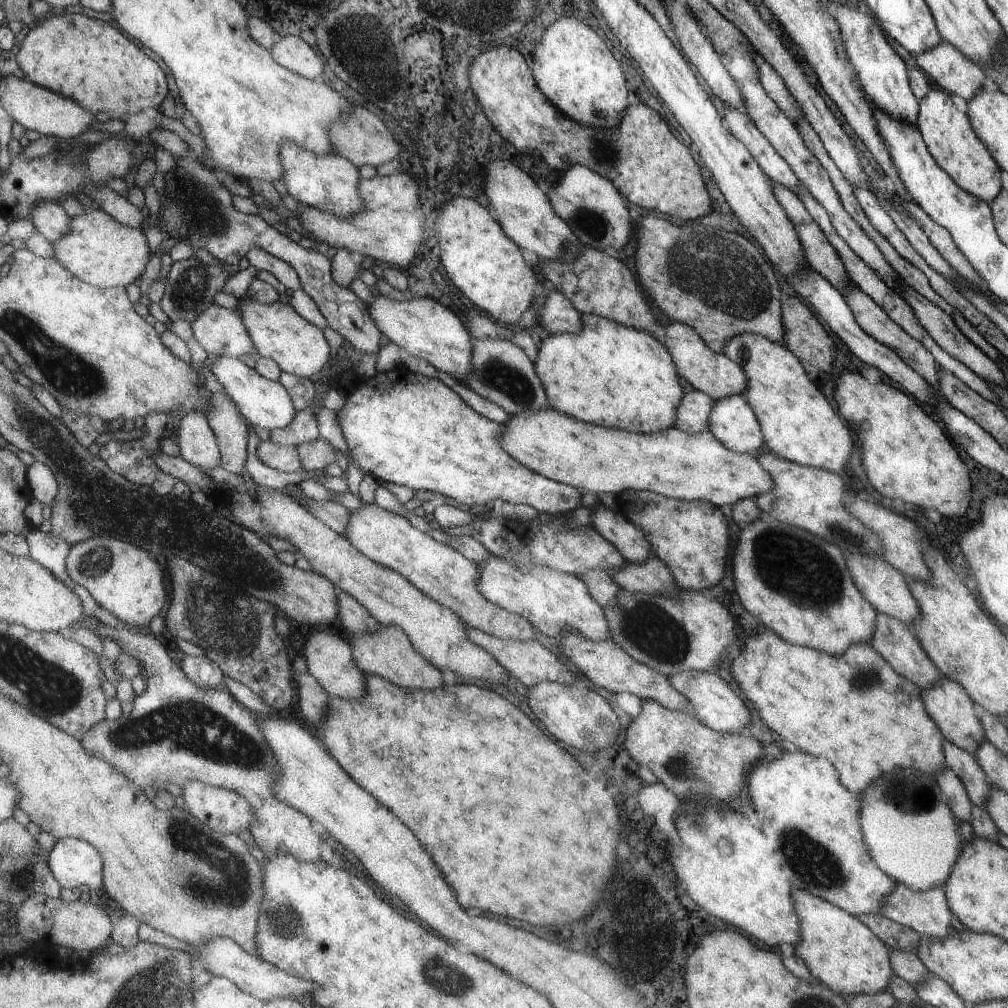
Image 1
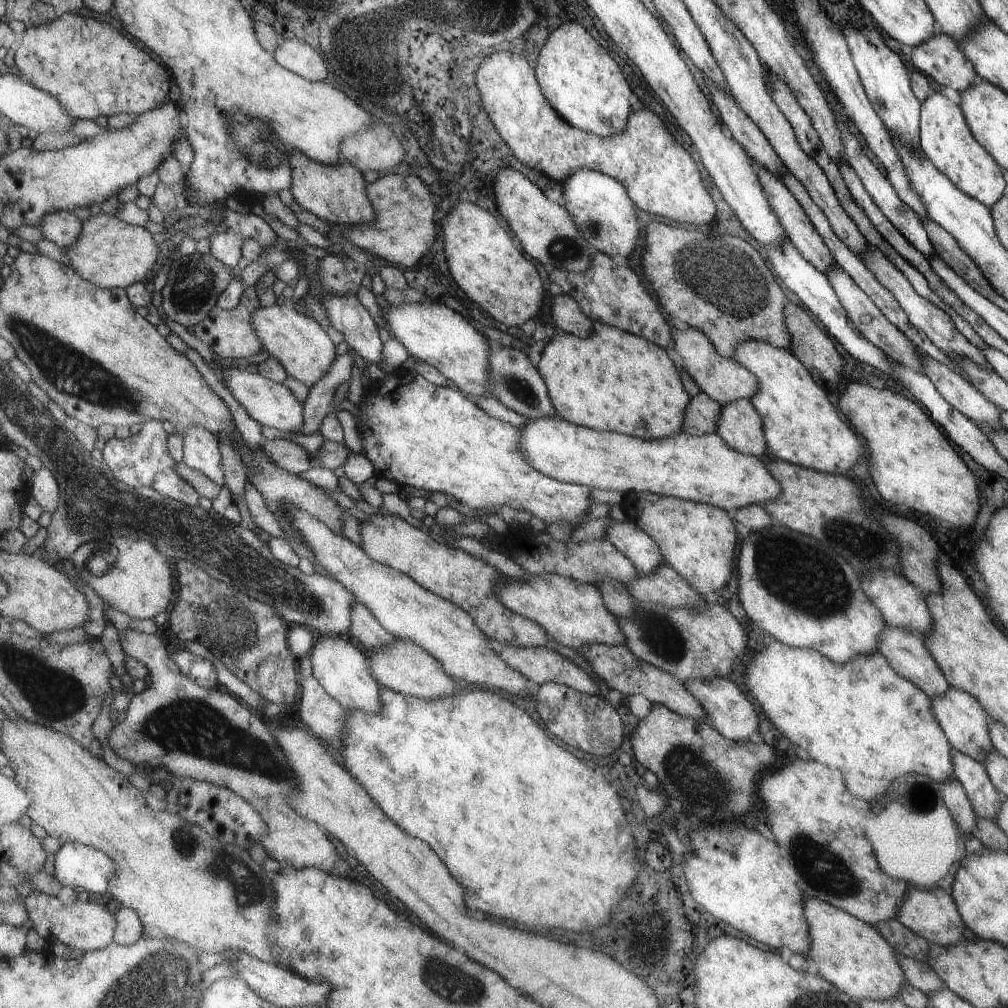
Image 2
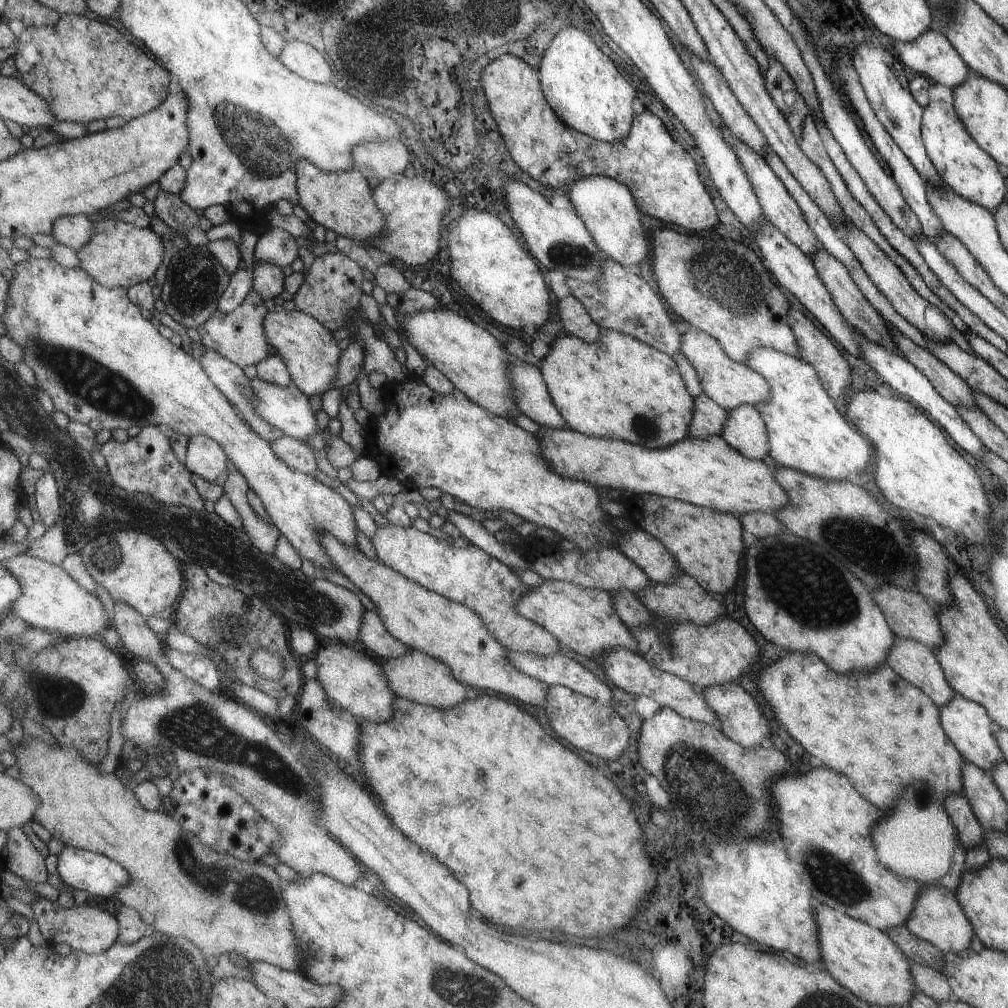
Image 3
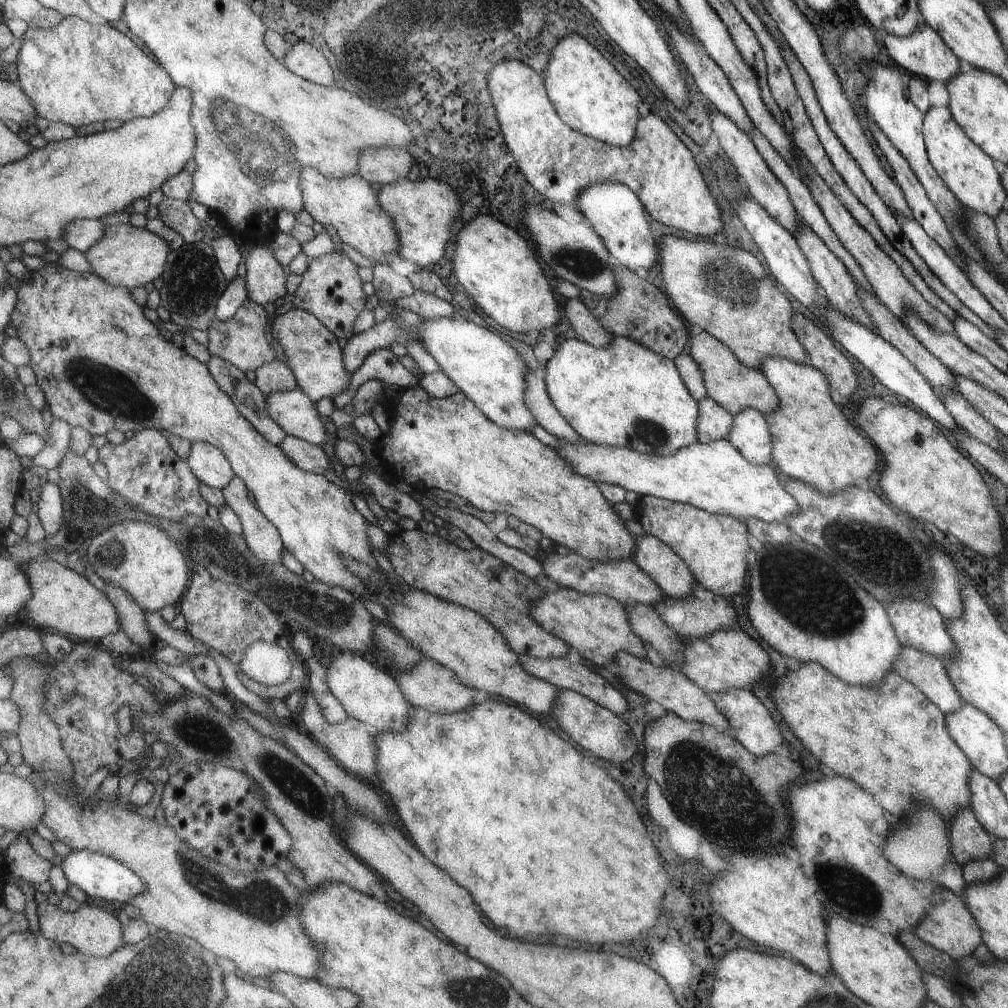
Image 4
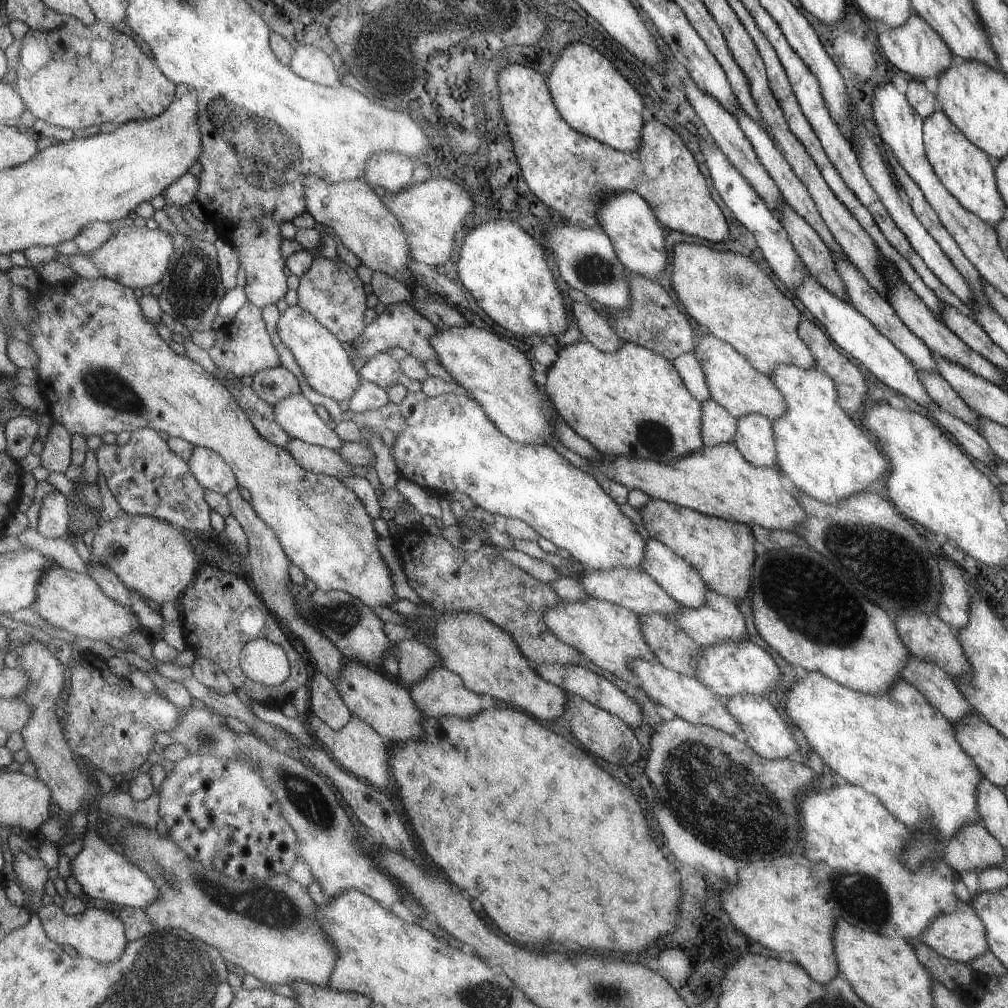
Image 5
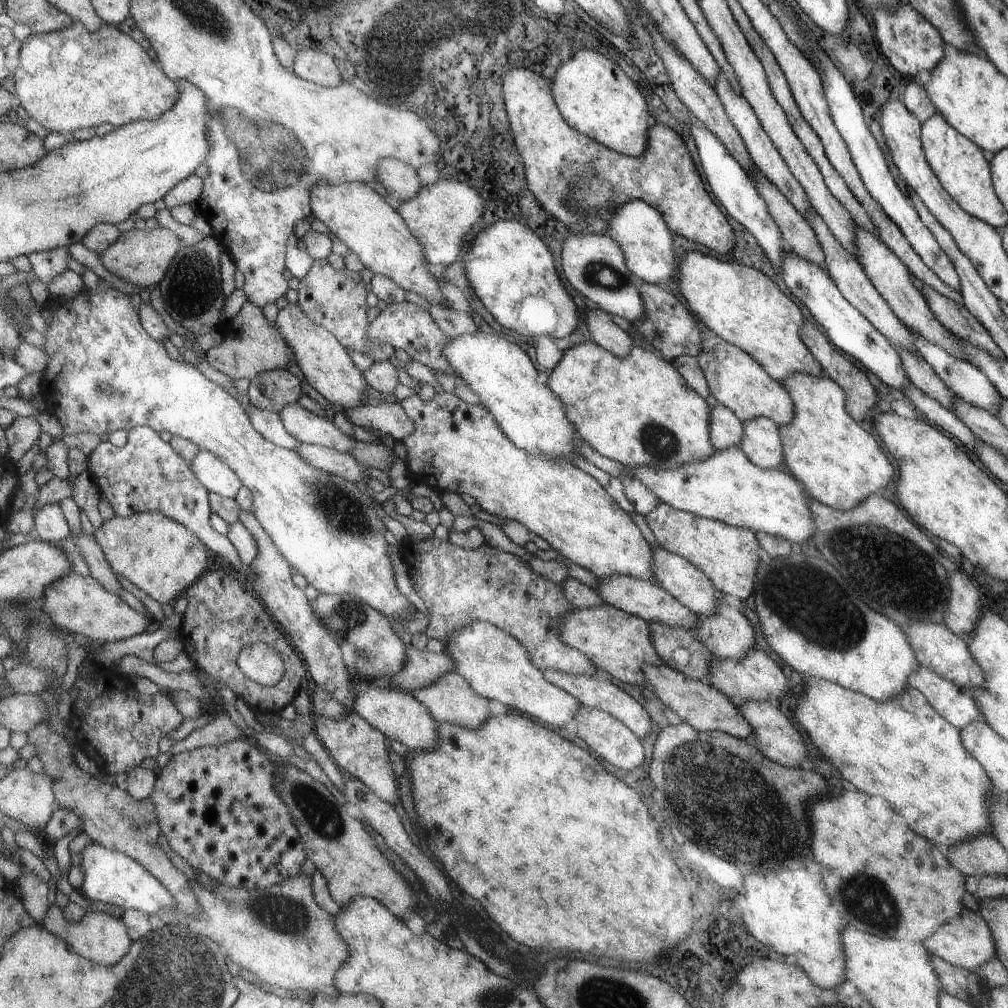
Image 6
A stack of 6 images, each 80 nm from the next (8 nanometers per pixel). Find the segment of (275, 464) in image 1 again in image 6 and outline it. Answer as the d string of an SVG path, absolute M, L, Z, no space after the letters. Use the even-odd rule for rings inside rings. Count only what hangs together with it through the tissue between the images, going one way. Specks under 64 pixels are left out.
M299 443L296 451L316 469L333 473L335 476L343 477L354 483L366 479L363 476L363 470L367 468L351 453L339 452L323 445L309 443Z

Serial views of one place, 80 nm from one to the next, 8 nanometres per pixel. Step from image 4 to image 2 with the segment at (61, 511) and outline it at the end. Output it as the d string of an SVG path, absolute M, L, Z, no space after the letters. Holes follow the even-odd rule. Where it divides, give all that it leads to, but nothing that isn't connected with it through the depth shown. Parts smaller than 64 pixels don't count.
M44 464L33 475L32 494L41 506L41 511L53 516L60 503L61 487L52 469L47 468Z

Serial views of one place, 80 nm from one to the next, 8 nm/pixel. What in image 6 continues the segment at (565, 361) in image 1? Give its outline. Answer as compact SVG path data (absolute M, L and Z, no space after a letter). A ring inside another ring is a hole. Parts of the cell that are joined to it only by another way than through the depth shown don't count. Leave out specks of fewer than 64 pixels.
M585 341L584 343L570 347L562 352L560 361L548 371L547 385L553 394L562 402L566 416L569 422L577 429L578 436L585 441L595 452L598 452L605 458L614 460L624 467L632 467L639 465L651 465L660 469L672 469L679 465L689 463L694 460L705 459L706 456L713 454L714 448L710 443L709 418L710 412L707 410L705 399L701 398L684 380L683 377L673 368L669 360L664 361L657 358L653 353L639 347L637 343L633 344L630 350L631 356L627 358L615 358L614 354L607 352L593 341Z

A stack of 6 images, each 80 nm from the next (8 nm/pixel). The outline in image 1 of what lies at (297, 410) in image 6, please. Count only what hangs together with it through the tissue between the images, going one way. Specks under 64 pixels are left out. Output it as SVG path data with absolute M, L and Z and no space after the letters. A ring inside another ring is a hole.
M215 357L214 363L208 367L209 370L213 372L218 382L225 388L225 393L238 404L238 407L252 425L274 431L275 429L285 428L294 421L298 411L295 410L285 386L261 376L256 368L247 366L240 358Z

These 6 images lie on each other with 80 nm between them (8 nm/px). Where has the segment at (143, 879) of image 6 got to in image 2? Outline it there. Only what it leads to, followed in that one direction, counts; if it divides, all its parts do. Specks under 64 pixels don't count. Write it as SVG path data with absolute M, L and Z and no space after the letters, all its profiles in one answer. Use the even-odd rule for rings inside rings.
M66 842L55 856L54 873L65 887L103 894L118 864L106 852L82 842Z

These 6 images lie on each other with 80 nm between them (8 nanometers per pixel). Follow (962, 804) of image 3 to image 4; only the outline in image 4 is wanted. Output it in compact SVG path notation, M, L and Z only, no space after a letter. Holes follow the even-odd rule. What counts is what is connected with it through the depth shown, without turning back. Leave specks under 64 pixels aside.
M970 808L959 811L948 824L950 826L951 854L960 866L963 866L965 861L990 856L991 836L982 827L982 824L979 824Z

